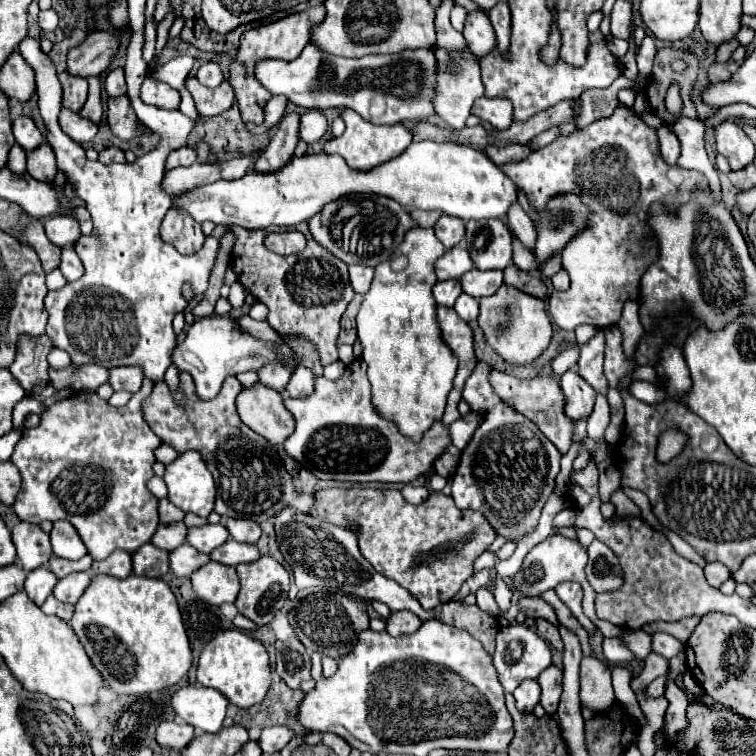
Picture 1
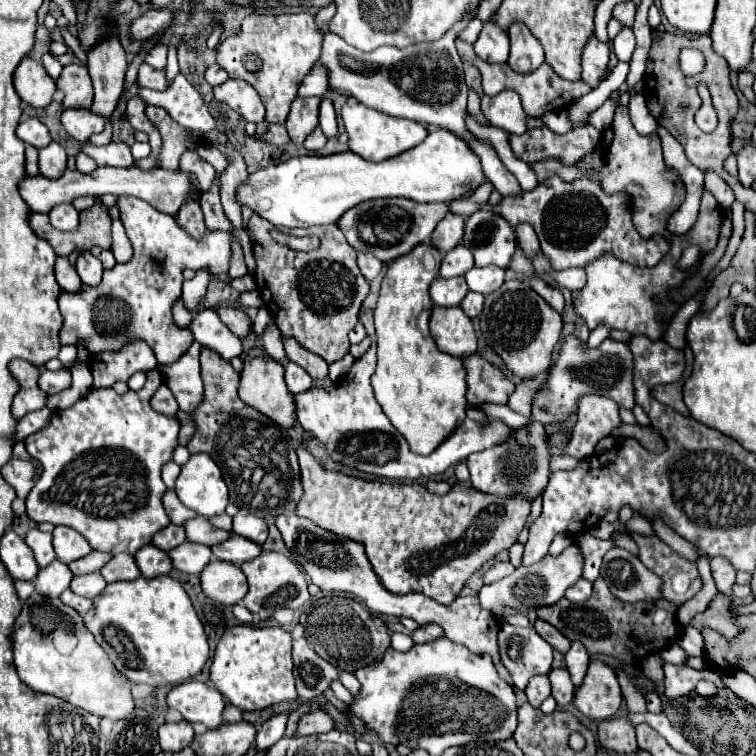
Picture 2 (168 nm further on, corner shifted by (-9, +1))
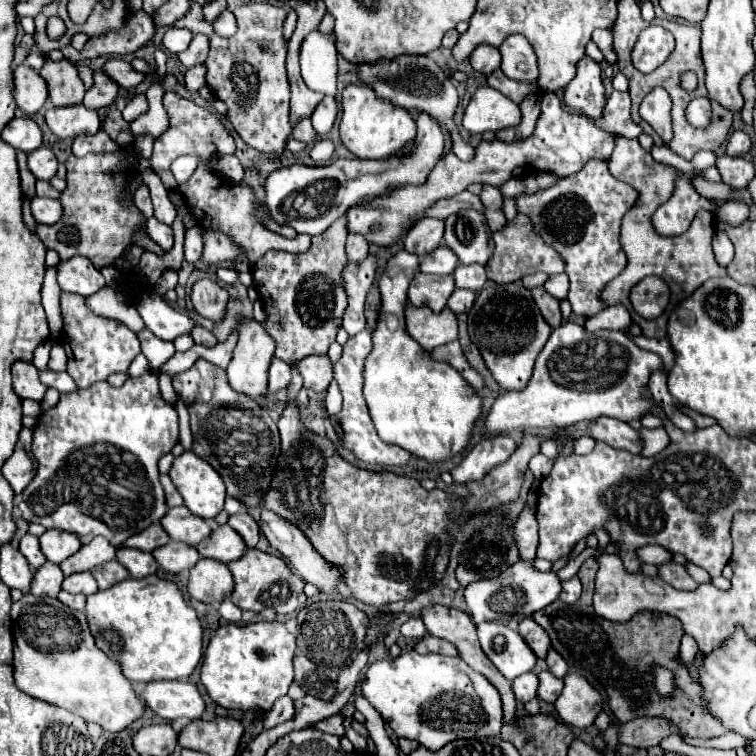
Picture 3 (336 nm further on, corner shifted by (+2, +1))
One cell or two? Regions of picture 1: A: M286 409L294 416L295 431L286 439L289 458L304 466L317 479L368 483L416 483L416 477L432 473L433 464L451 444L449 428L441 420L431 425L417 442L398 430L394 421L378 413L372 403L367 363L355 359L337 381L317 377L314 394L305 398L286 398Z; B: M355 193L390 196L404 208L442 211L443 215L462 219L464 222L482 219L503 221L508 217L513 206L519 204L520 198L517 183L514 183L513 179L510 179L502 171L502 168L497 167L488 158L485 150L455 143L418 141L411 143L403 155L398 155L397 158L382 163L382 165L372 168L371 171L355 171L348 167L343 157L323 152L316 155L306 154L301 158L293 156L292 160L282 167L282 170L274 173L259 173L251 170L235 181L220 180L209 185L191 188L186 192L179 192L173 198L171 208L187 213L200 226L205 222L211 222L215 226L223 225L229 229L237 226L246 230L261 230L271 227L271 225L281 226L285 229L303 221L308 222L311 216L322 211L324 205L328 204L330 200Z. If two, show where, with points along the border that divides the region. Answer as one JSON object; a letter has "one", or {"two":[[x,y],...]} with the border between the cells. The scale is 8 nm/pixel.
{"A":"one","B":"one"}

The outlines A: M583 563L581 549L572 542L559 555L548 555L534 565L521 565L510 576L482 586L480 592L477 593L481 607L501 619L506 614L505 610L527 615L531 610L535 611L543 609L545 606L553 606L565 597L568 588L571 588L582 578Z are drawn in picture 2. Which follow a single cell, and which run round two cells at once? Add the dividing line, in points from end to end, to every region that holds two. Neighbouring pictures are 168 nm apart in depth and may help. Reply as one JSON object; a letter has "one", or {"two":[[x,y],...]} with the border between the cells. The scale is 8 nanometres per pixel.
{"A":"one"}

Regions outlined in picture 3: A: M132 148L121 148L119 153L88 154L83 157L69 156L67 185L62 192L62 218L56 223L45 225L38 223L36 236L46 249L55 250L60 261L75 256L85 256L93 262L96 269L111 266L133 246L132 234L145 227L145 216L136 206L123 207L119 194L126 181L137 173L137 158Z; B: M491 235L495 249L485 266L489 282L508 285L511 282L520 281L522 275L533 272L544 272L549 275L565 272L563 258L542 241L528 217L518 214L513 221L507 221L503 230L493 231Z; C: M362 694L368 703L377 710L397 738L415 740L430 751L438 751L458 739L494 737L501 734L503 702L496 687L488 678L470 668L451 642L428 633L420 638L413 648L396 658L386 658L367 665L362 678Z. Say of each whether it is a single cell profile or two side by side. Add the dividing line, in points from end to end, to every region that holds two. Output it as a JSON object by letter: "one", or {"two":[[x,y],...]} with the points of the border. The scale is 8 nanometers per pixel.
{"A":"one","B":"one","C":{"two":[[412,649],[422,654],[433,652],[458,657]]}}

